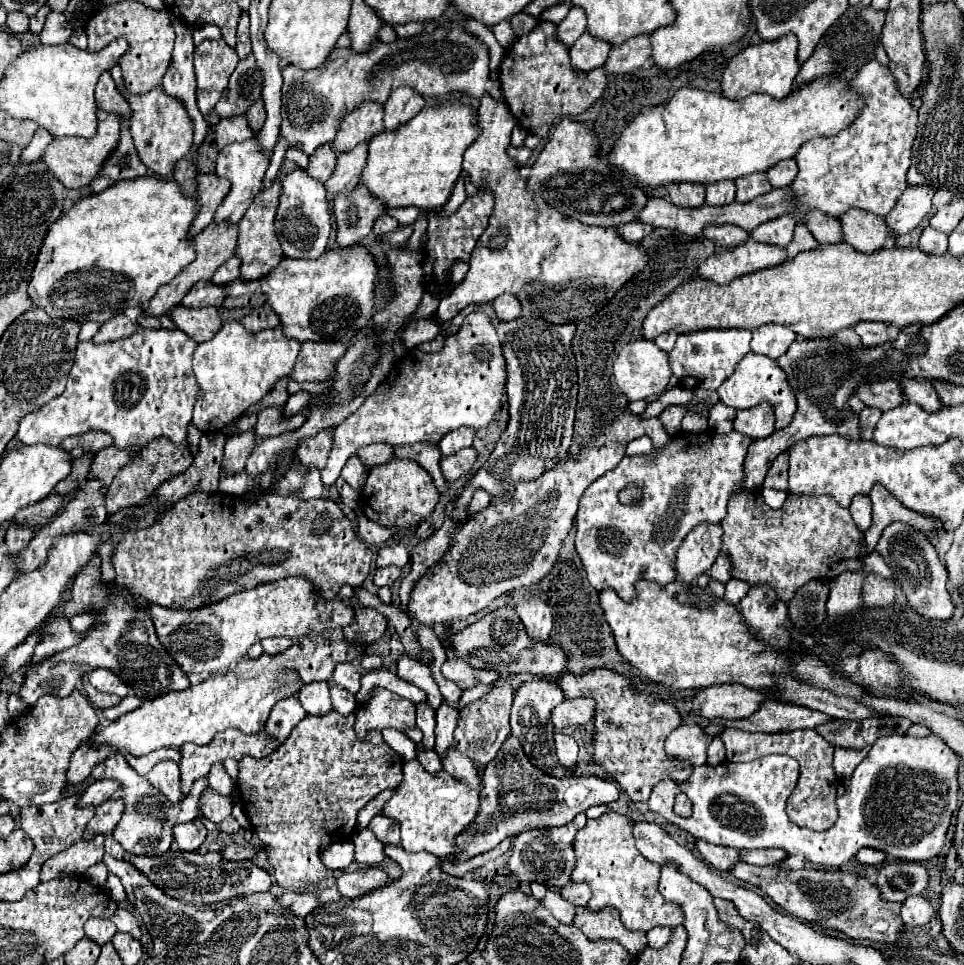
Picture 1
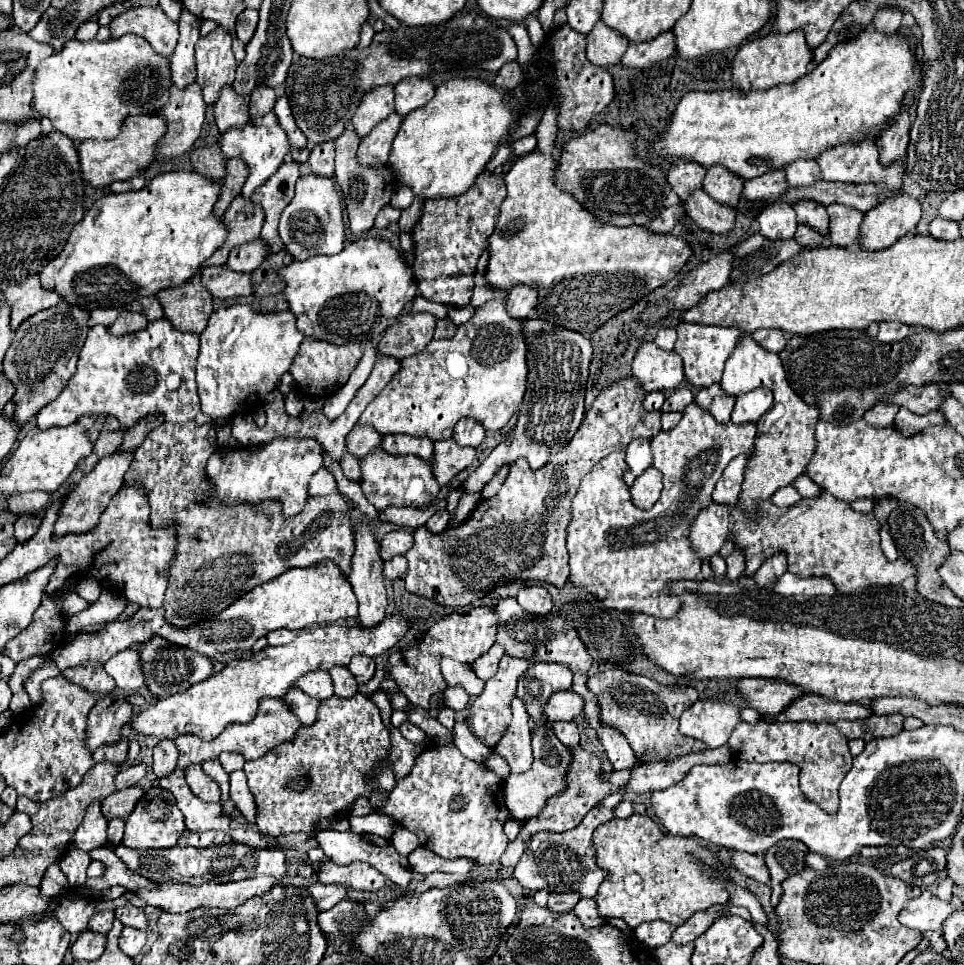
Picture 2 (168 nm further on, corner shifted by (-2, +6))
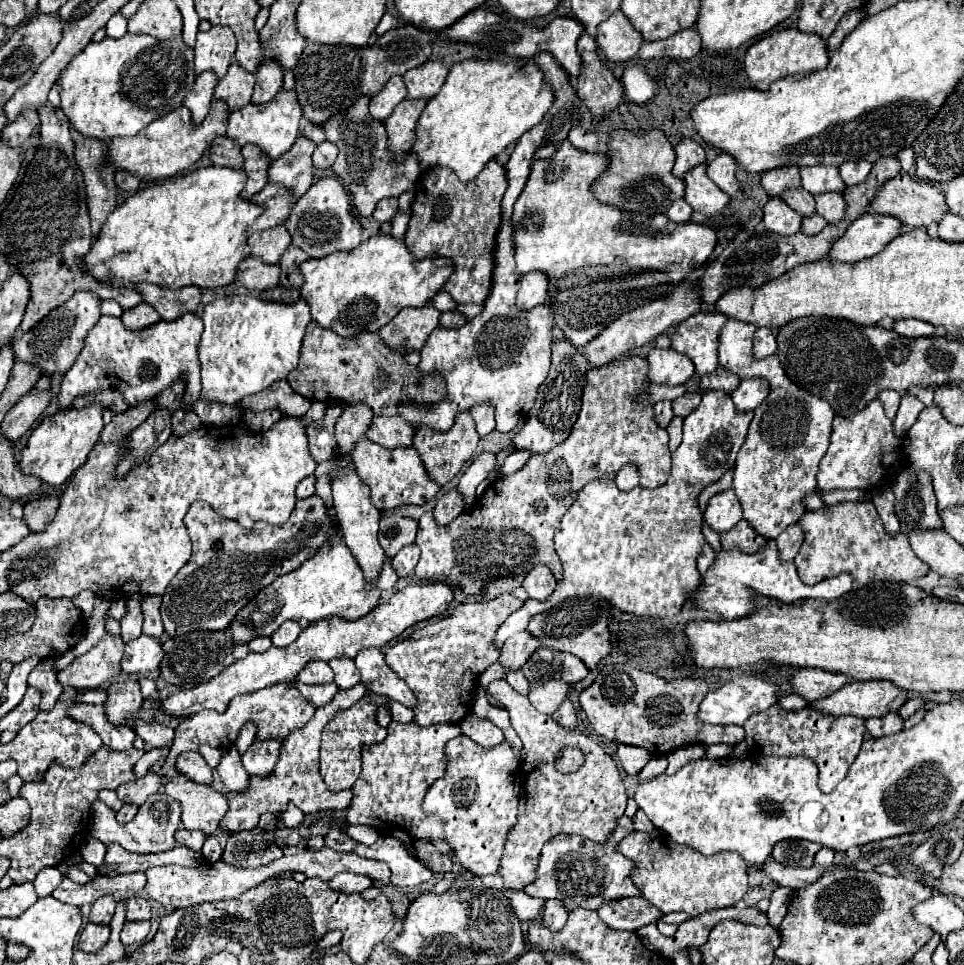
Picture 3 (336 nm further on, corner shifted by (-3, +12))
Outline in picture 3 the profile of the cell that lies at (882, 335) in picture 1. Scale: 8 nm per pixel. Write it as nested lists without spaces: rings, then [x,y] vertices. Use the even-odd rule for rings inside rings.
[[[897,320],[895,328],[897,334],[907,338],[919,338],[919,336],[935,336],[935,328],[921,320]]]

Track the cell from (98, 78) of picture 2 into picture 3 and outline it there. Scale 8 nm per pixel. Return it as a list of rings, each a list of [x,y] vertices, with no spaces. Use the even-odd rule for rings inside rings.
[[[127,32],[123,38],[117,38],[117,40],[115,38],[105,38],[101,42],[89,42],[87,48],[79,56],[75,56],[75,60],[71,60],[71,64],[67,64],[67,68],[61,72],[61,80],[59,80],[59,84],[63,88],[61,90],[61,110],[71,120],[71,126],[75,130],[79,130],[81,134],[85,134],[85,136],[93,136],[93,138],[99,138],[99,140],[105,140],[105,142],[109,142],[111,138],[117,138],[117,136],[135,136],[145,126],[149,126],[153,120],[159,120],[165,114],[179,108],[183,104],[185,96],[189,94],[189,90],[193,88],[195,78],[197,78],[197,74],[195,74],[195,68],[193,68],[193,48],[189,48],[181,38],[179,40],[159,42],[157,38],[153,38],[149,34],[131,34],[131,32]]]

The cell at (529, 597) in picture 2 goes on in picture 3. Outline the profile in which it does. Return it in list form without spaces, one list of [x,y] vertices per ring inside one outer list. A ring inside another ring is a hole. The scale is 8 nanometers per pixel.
[[[535,566],[529,570],[529,574],[523,580],[523,588],[529,592],[529,598],[535,600],[547,600],[547,596],[555,590],[557,582],[547,566]]]

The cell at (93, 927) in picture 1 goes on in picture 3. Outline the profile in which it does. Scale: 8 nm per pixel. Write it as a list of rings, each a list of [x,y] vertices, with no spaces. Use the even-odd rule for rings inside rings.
[[[101,896],[99,900],[93,902],[91,906],[91,914],[89,914],[89,920],[95,922],[95,924],[109,924],[111,918],[113,918],[113,912],[115,912],[115,898],[113,896]]]

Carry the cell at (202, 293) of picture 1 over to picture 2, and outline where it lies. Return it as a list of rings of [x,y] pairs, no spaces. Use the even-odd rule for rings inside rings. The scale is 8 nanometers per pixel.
[[[226,266],[218,268],[204,268],[200,272],[202,286],[210,290],[214,298],[240,298],[240,296],[250,296],[252,286],[250,286],[250,274],[244,272],[230,272]]]

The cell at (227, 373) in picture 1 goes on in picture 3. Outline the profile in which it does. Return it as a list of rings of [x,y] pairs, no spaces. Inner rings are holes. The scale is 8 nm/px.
[[[251,294],[217,298],[201,312],[205,330],[199,342],[201,362],[201,398],[223,404],[237,404],[249,394],[269,388],[273,382],[287,378],[299,362],[301,340],[311,312],[301,298],[293,304],[265,302]]]

